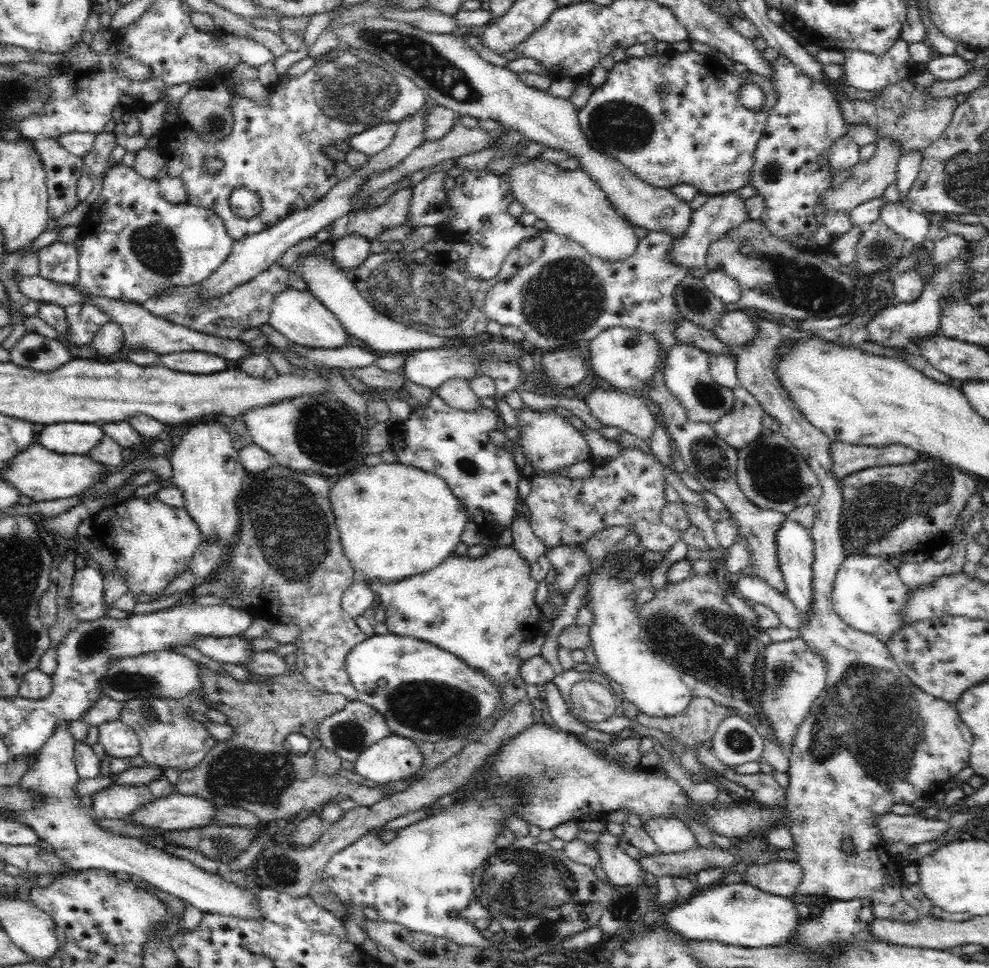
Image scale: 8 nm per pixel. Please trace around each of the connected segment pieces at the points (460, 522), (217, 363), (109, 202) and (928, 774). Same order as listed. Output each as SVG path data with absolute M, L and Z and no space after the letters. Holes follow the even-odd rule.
M404 464L362 465L356 471L339 478L330 488L329 501L333 511L343 555L351 563L356 579L368 582L405 580L436 568L453 553L468 521L467 510L442 478L434 473Z
M180 351L161 355L160 362L176 372L214 374L226 370L226 359L206 351Z
M121 160L108 166L102 177L102 190L86 214L80 235L82 246L77 249L79 279L73 286L82 295L106 296L143 306L145 301L164 290L180 285L202 286L229 258L234 240L228 236L223 220L211 209L188 203L168 203L159 195L158 183L154 178L142 177L133 166L125 165Z
M756 318L757 337L738 352L737 379L739 384L754 395L761 407L780 425L780 432L800 452L820 479L823 494L813 507L814 526L809 530L814 545L812 562L812 591L814 602L810 618L799 628L801 637L821 658L825 659L825 687L820 696L813 700L808 716L800 723L796 739L790 748L789 785L785 789L787 800L787 826L792 833L796 850L796 863L804 871L796 894L808 896L828 895L830 900L868 899L871 901L874 918L916 924L921 918L900 893L903 881L902 868L886 848L877 819L890 811L892 804L911 804L919 798L930 800L938 792L948 789L954 776L969 766L969 754L973 735L960 718L955 703L937 699L917 687L900 669L881 637L854 630L834 610L832 604L833 583L840 564L846 557L842 549L839 519L842 511L842 488L832 473L830 457L831 440L801 414L800 409L789 398L788 391L777 378L774 351L780 344L780 325L767 319ZM844 835L852 840L852 848L843 848Z

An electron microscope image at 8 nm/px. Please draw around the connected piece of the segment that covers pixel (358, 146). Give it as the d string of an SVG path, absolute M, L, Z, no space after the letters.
M396 122L380 123L353 136L349 140L350 145L353 146L353 150L374 156L376 153L382 152L392 142L398 127L399 124Z

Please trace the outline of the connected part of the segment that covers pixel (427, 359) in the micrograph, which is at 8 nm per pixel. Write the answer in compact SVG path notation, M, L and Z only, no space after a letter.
M466 348L410 351L402 362L404 376L426 388L438 388L448 379L470 380L476 374L476 354Z

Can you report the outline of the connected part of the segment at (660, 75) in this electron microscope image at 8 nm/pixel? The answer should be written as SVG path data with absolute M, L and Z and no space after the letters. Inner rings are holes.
M688 50L684 53L667 51L664 54L656 53L654 56L645 55L643 57L630 57L623 61L616 62L614 66L607 71L606 80L602 85L597 88L592 88L590 100L588 100L586 106L579 110L578 119L580 119L581 131L594 150L617 160L618 163L622 163L633 175L644 180L646 184L664 189L671 189L673 186L676 186L676 184L690 184L696 187L698 194L704 194L710 197L712 195L724 193L736 193L741 188L750 185L749 176L751 175L751 170L755 161L755 148L760 137L763 136L769 110L776 106L776 102L777 92L773 88L773 83L766 77L748 70L743 72L733 70L730 72L722 67L721 63L713 56L699 54L692 50ZM744 82L754 82L754 84L758 84L764 91L766 102L764 104L764 110L761 113L753 113L740 103L738 92L740 86L742 86Z

